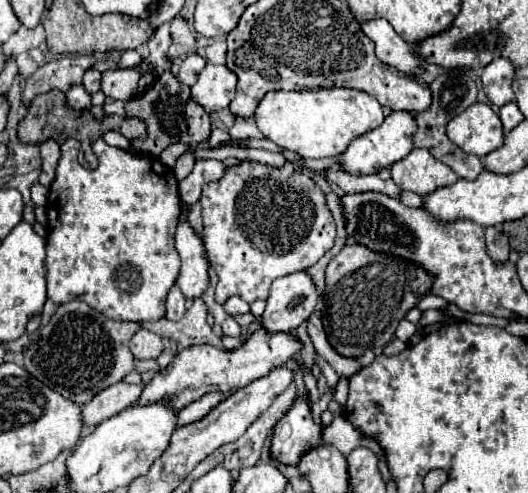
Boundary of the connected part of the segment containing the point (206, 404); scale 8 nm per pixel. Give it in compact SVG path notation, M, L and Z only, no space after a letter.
M206 394L202 396L200 400L192 402L188 408L184 408L180 414L178 414L178 426L184 426L184 424L190 424L190 422L196 422L200 418L204 418L220 400L224 400L228 394Z

